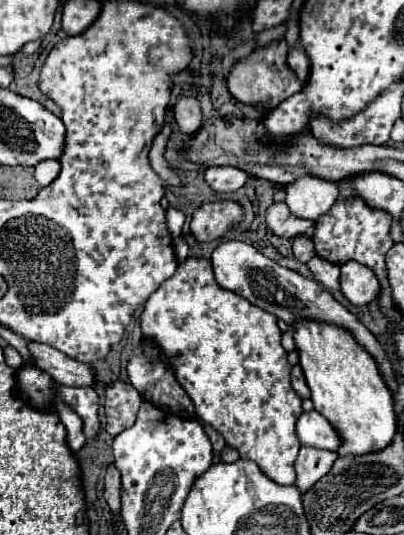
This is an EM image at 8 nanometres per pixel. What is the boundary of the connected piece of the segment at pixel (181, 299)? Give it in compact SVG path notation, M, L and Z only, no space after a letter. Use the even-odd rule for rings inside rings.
M187 258L177 266L177 272L165 280L147 300L141 314L143 338L153 340L161 356L171 364L177 382L189 394L195 416L219 432L227 446L235 448L241 458L253 460L277 484L295 484L293 462L299 452L295 422L301 410L301 398L291 388L291 364L281 346L281 330L277 318L241 298L235 292L223 290L211 272L211 262L205 258Z

